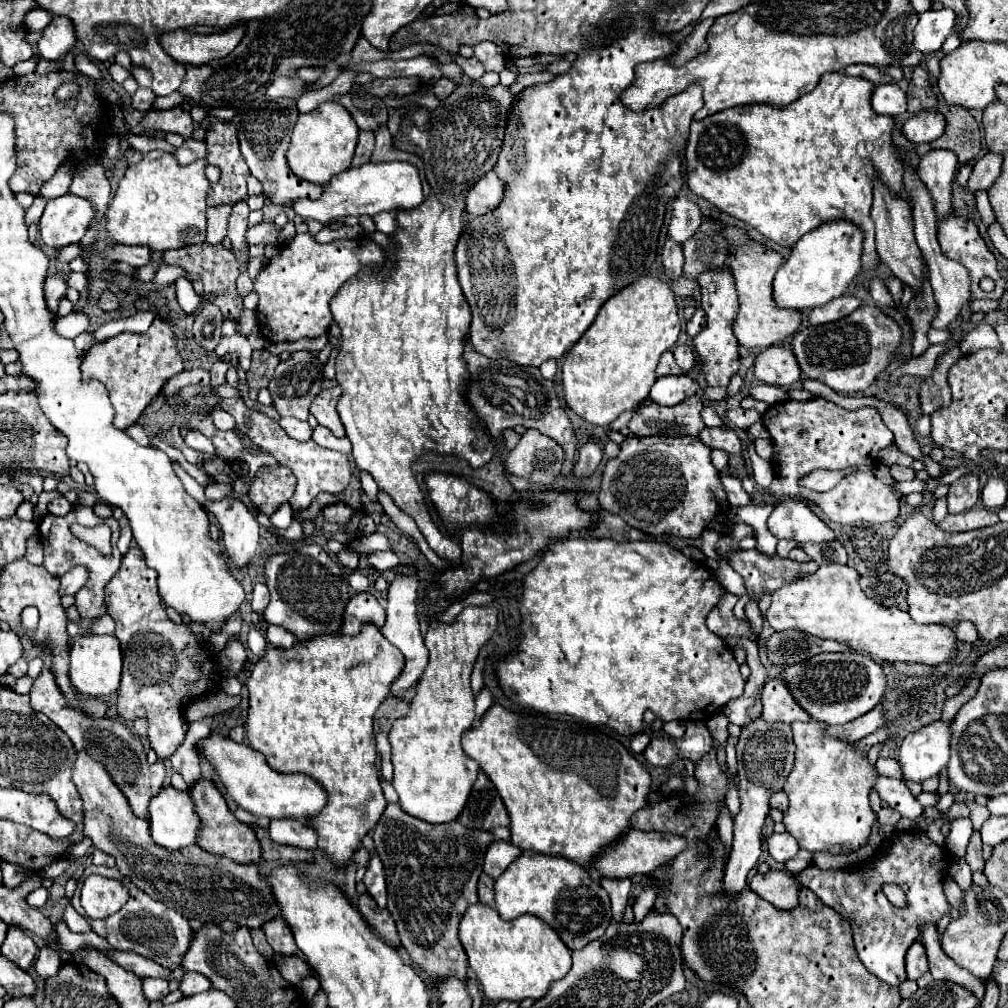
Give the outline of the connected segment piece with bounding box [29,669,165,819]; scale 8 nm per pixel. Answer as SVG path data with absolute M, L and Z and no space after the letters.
M49 669L41 671L41 675L35 679L29 695L31 695L31 705L35 707L35 711L45 713L57 727L61 727L67 733L67 737L73 741L77 751L87 751L87 755L91 759L101 763L107 769L107 773L111 775L113 783L127 797L131 811L137 817L147 819L147 803L149 803L151 795L157 795L159 789L163 787L165 767L163 767L163 761L157 761L157 763L147 761L147 751L145 751L143 739L133 729L127 729L127 725L119 717L105 715L103 719L95 719L95 717L87 715L85 711L69 705L65 695L61 693L59 685L55 683L55 675Z

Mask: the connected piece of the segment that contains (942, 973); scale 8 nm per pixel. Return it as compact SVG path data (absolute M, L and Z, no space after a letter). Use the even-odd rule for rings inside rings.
M929 923L927 927L923 927L923 933L919 937L927 949L927 957L929 957L929 973L935 977L935 979L945 979L945 981L953 981L965 989L969 989L979 1001L983 999L985 995L985 983L967 973L963 967L955 965L951 959L947 959L947 955L943 953L941 949L941 943L937 939L937 929L933 923Z

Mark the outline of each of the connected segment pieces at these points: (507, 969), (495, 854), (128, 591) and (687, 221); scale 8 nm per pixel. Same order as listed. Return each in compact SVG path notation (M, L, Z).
M483 903L471 905L459 927L459 939L467 951L469 965L475 971L483 993L491 1001L543 999L553 981L559 981L571 969L571 951L559 935L539 917L521 915L515 921L503 921L499 913Z
M495 841L491 843L491 849L487 849L487 857L483 863L483 871L497 879L523 851L507 841Z
M131 547L121 561L121 569L105 587L107 613L115 619L115 637L125 653L133 653L135 661L123 661L121 687L117 691L117 713L127 719L149 721L149 743L155 753L165 759L185 739L189 723L183 717L183 709L197 695L207 691L219 691L221 669L219 659L211 655L185 623L173 623L157 593L157 571L145 565L139 547Z
M675 197L673 217L669 223L671 239L675 239L677 243L687 241L699 229L701 219L703 219L703 215L701 215L701 209L697 207L697 203L693 203L687 197Z

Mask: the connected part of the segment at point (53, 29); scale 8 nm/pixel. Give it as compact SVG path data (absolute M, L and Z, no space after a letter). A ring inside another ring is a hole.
M53 17L51 25L43 31L43 37L39 39L39 57L47 61L59 61L69 51L73 51L77 43L73 23L67 17Z

